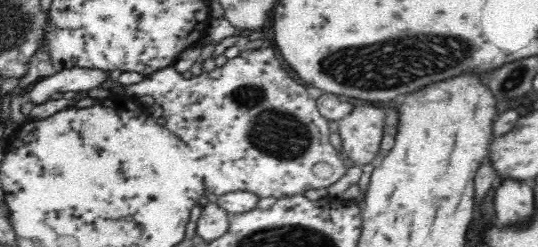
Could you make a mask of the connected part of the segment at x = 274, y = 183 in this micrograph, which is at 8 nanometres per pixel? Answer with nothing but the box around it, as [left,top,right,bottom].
[125,47,348,199]

